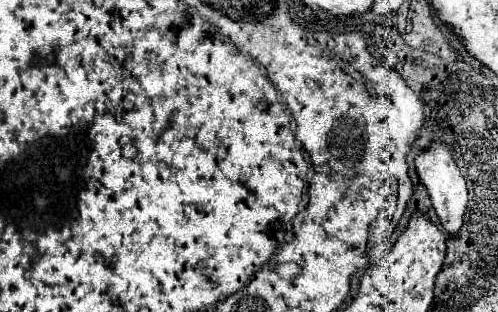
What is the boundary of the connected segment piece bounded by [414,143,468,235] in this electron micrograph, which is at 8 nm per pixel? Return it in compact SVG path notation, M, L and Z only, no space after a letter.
M432 143L430 149L420 151L420 155L416 157L416 171L418 177L422 179L422 183L426 185L430 199L432 199L432 207L436 209L436 215L444 227L444 231L448 235L458 235L460 227L462 227L462 217L466 211L466 203L468 203L468 189L466 189L466 181L460 175L460 169L456 167L450 147L444 143Z

